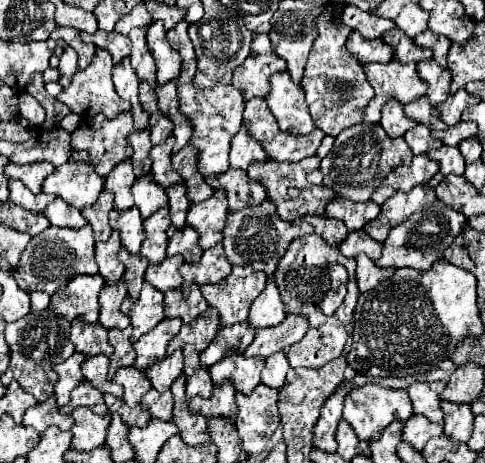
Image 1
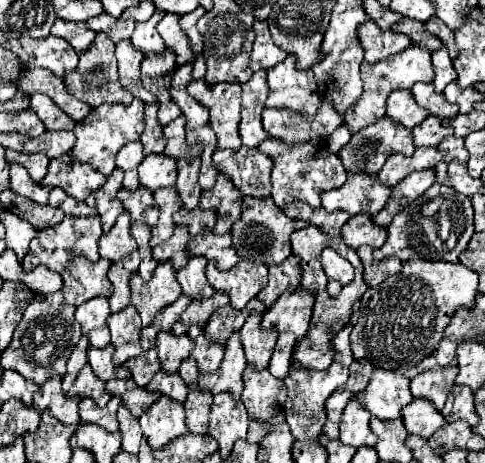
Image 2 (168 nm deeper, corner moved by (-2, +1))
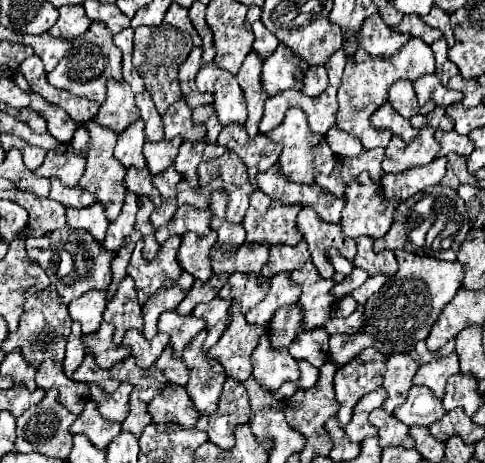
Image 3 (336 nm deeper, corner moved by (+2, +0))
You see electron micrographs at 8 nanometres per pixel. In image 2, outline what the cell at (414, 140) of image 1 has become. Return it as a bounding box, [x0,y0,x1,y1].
[412,117,452,147]

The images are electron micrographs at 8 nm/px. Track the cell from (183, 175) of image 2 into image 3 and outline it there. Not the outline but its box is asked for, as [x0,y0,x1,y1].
[174,140,208,184]

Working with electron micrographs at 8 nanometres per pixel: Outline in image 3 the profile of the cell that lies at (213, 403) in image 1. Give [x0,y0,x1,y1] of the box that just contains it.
[210,302,268,382]

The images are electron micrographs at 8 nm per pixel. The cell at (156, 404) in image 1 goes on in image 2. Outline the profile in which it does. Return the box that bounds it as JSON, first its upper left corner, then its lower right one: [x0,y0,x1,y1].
[146,371,186,403]

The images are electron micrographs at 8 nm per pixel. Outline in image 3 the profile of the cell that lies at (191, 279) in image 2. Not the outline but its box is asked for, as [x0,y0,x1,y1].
[178,230,216,280]

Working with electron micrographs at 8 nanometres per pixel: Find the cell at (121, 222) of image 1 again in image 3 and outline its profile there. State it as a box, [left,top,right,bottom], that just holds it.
[124,168,162,206]

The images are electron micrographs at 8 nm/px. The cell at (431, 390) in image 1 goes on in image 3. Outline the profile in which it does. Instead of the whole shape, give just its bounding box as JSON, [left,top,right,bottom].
[414,352,460,398]

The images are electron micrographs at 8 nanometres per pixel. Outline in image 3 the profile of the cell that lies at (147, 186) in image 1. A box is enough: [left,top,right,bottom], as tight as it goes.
[144,136,182,174]

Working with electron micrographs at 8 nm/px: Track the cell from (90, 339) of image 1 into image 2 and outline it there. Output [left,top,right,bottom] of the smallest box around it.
[76,299,110,347]

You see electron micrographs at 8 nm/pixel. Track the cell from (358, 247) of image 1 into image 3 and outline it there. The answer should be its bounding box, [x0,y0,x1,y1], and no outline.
[342,172,396,240]

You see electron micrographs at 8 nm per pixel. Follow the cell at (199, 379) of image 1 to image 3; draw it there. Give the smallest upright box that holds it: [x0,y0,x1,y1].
[192,296,232,350]

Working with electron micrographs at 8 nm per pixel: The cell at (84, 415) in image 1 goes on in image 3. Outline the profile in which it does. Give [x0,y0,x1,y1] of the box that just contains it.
[90,382,134,422]

